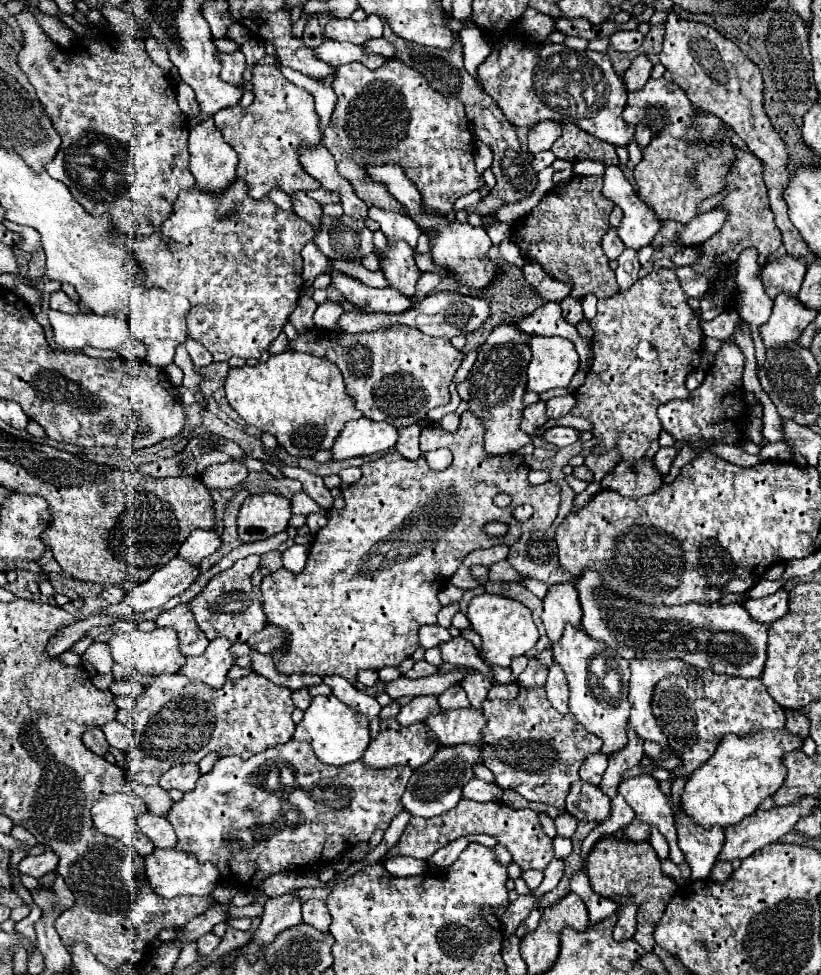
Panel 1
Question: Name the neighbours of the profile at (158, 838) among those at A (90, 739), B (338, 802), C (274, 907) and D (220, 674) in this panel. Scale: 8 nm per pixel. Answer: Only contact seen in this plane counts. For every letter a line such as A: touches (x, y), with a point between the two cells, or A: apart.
A: apart
B: touches (173, 829)
C: apart
D: apart

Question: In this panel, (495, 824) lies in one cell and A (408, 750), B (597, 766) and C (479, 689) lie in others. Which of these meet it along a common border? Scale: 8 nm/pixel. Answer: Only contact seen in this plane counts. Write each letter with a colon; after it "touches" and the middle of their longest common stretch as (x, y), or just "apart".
A: apart
B: apart
C: apart

